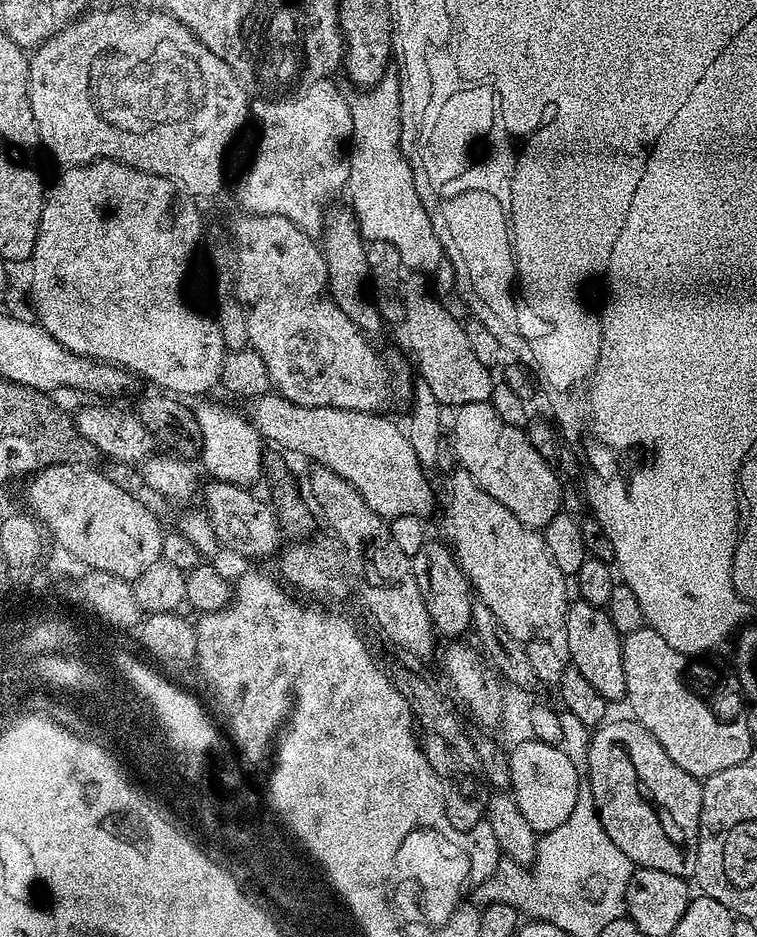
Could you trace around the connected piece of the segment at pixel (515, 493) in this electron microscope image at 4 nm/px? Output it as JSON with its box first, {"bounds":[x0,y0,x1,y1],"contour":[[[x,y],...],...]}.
{"bounds":[452,402,561,530],"contour":[[[491,402],[461,404],[455,412],[456,421],[452,424],[452,444],[456,447],[457,458],[460,459],[457,460],[459,467],[465,468],[470,478],[474,478],[474,482],[478,482],[478,486],[482,486],[482,490],[490,494],[490,498],[496,498],[502,506],[506,506],[506,510],[510,510],[510,514],[514,514],[518,522],[522,522],[528,528],[543,530],[550,522],[550,518],[554,518],[556,513],[561,511],[560,484],[552,473],[553,469],[542,458],[542,454],[538,454],[538,450],[530,446],[527,431],[502,422],[502,418],[494,414],[494,406]]]}

